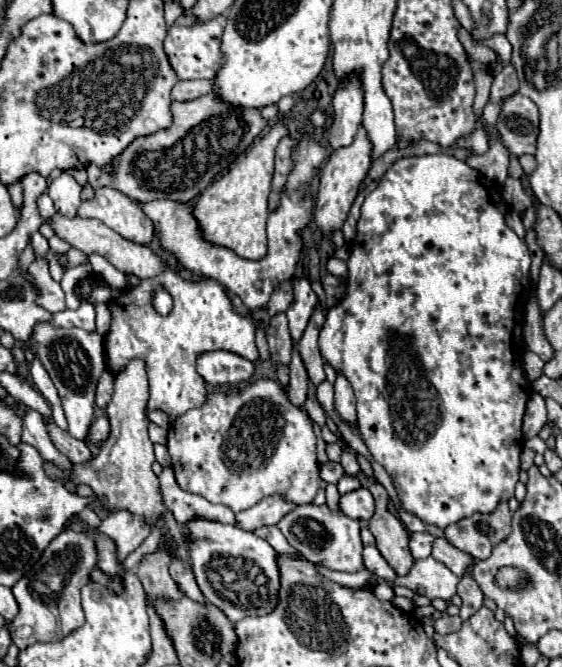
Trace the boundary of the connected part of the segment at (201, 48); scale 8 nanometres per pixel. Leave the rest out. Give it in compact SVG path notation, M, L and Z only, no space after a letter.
M181 14L167 32L165 38L165 54L175 68L181 80L191 78L215 78L219 68L223 66L223 52L221 52L221 36L225 28L225 14L217 14L209 22L197 22L191 14Z

